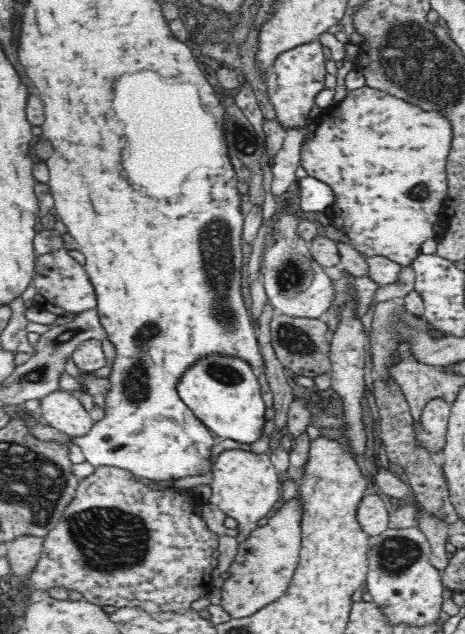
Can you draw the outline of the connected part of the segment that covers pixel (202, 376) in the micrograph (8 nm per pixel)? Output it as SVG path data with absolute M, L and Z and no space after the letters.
M210 354L207 358L200 358L199 362L191 365L187 374L178 381L178 393L181 400L194 412L194 415L209 430L213 430L217 439L231 439L238 443L251 445L263 436L265 420L265 402L261 397L258 373L243 359L229 355Z

